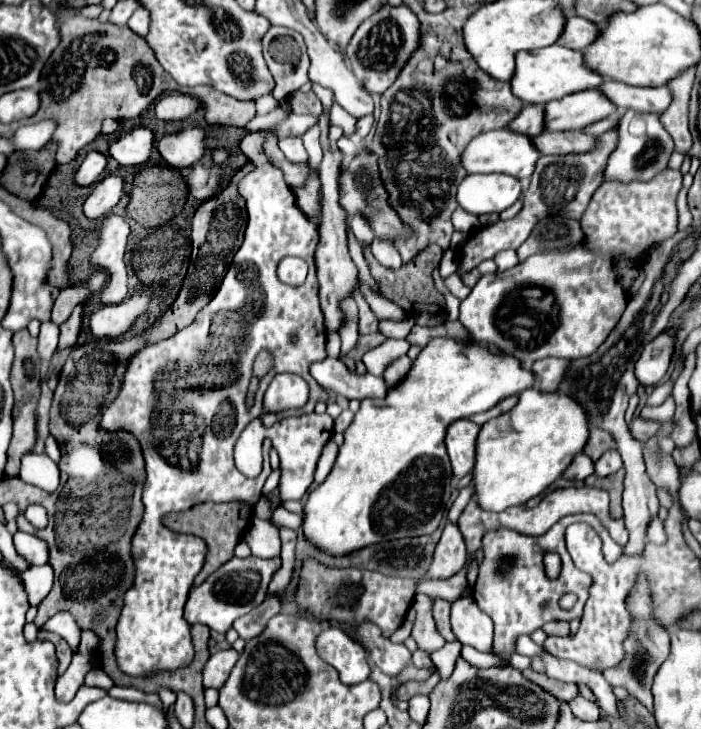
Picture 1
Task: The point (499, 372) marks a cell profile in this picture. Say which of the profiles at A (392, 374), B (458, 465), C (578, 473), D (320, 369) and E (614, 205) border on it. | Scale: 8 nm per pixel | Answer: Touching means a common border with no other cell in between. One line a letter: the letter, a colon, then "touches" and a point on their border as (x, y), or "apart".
A: touches (403, 376)
B: touches (445, 446)
C: apart
D: touches (376, 397)
E: touches (515, 358)

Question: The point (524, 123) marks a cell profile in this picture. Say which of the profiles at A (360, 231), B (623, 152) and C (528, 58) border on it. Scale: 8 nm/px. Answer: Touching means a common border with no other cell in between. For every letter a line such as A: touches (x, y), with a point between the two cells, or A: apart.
A: apart
B: apart
C: touches (534, 104)

